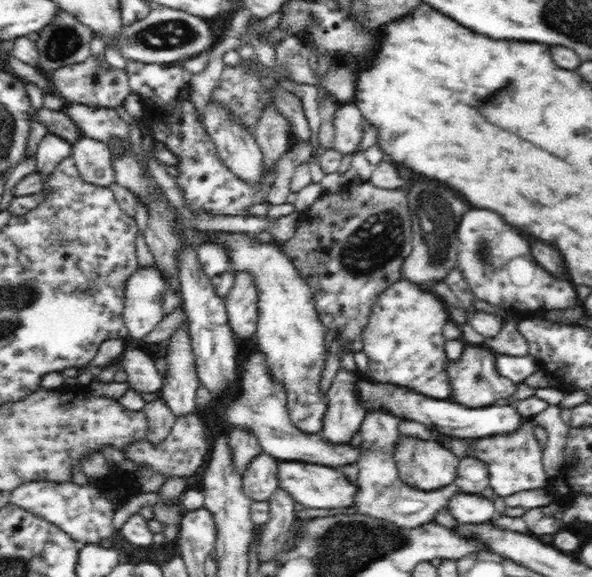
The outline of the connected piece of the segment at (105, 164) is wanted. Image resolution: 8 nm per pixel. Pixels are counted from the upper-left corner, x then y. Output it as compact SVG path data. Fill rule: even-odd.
M80 136L76 145L72 146L71 157L76 161L77 169L84 181L97 187L111 188L115 182L115 170L111 150L106 143L93 140L86 136Z

